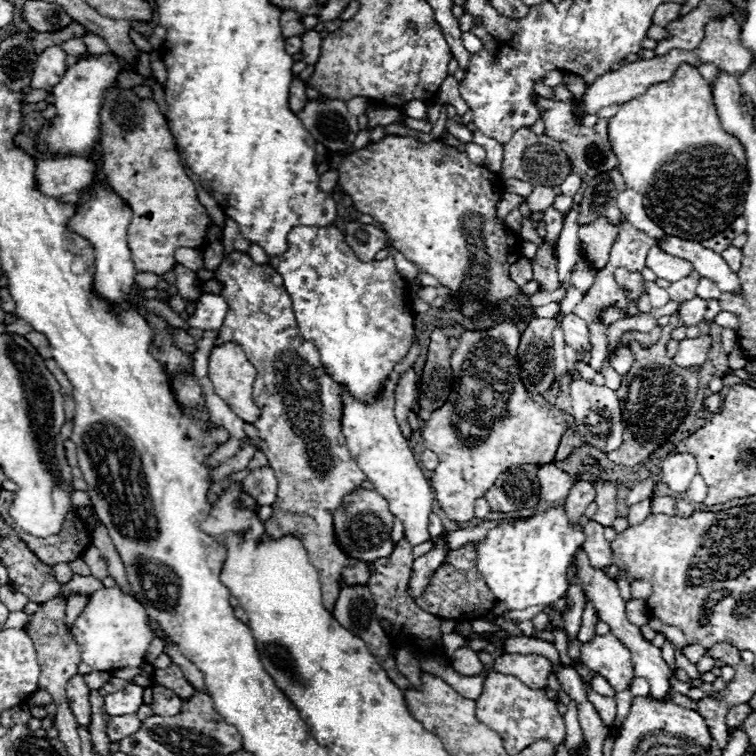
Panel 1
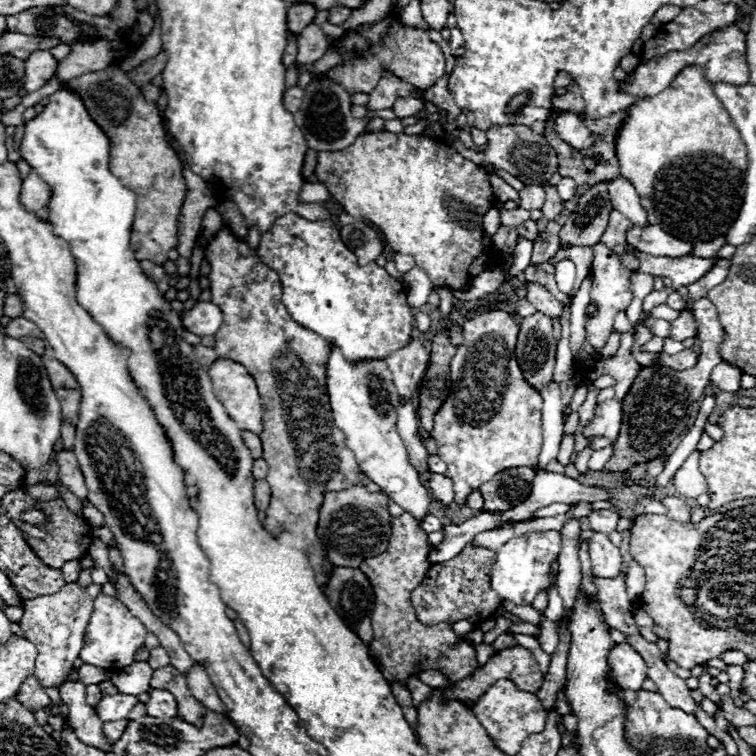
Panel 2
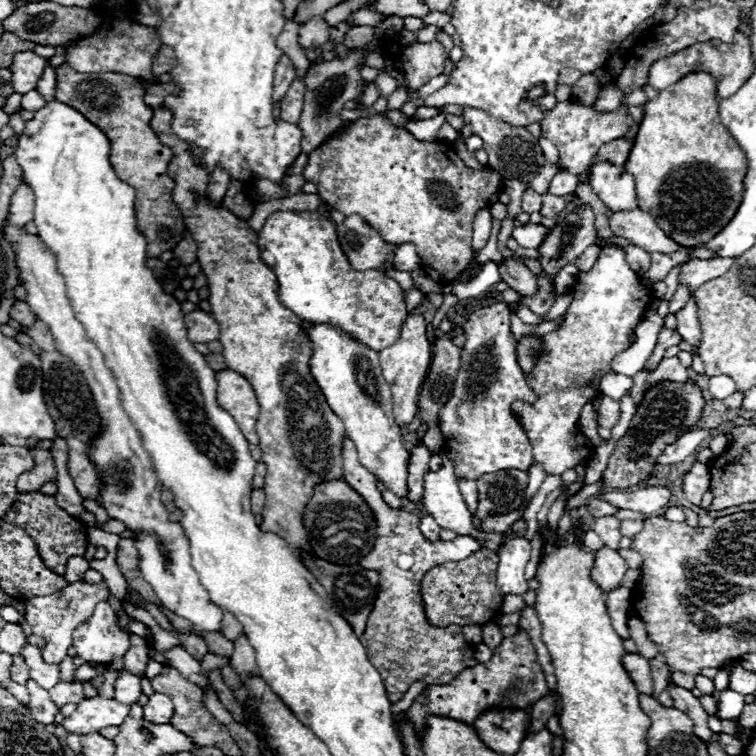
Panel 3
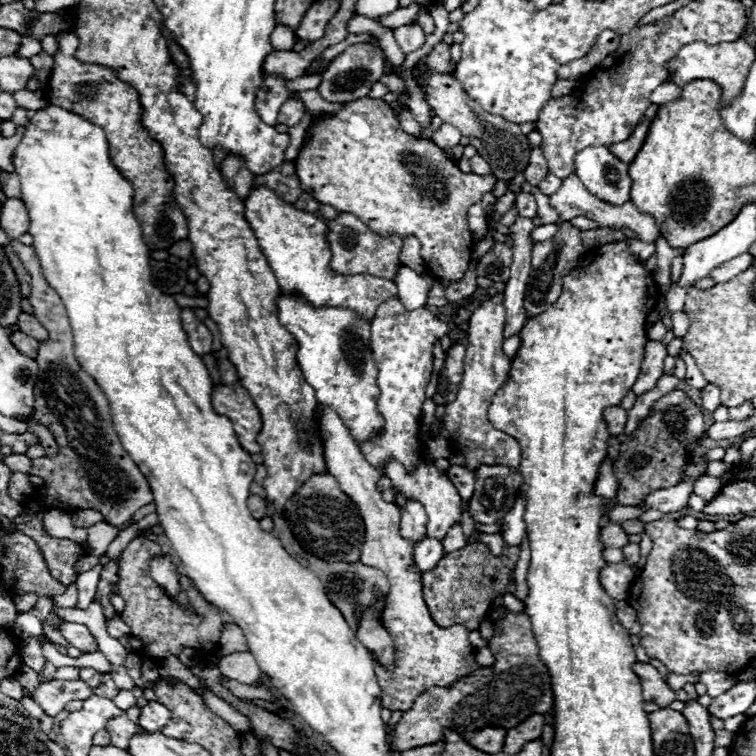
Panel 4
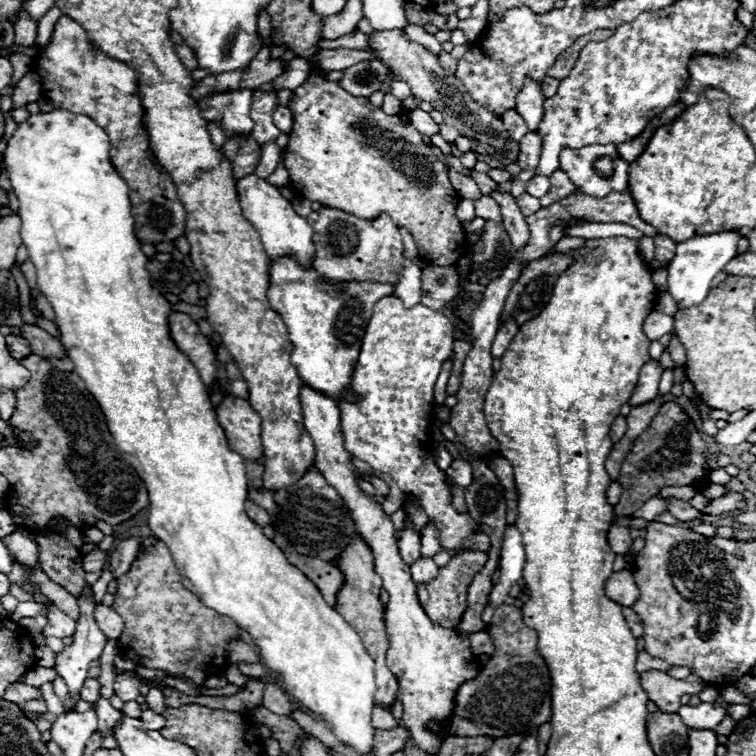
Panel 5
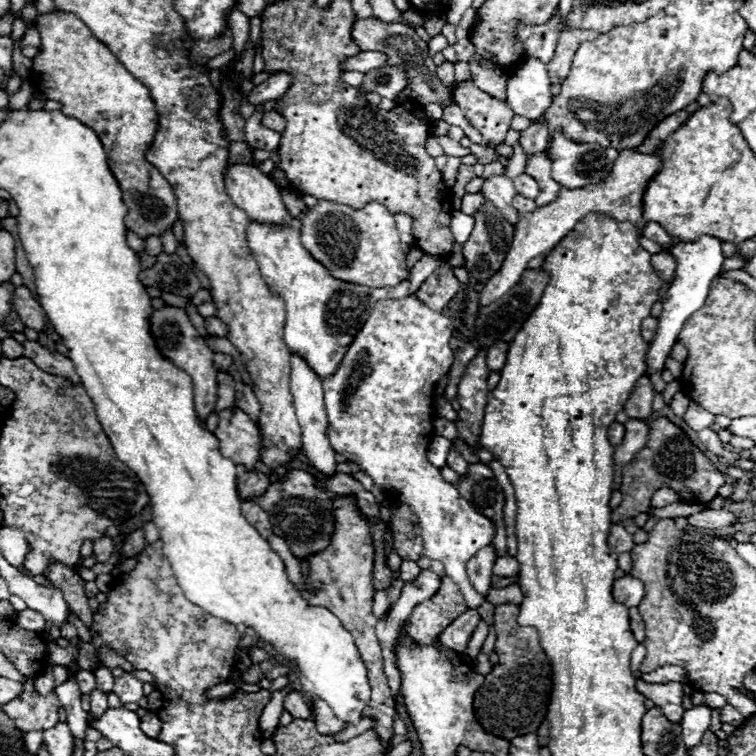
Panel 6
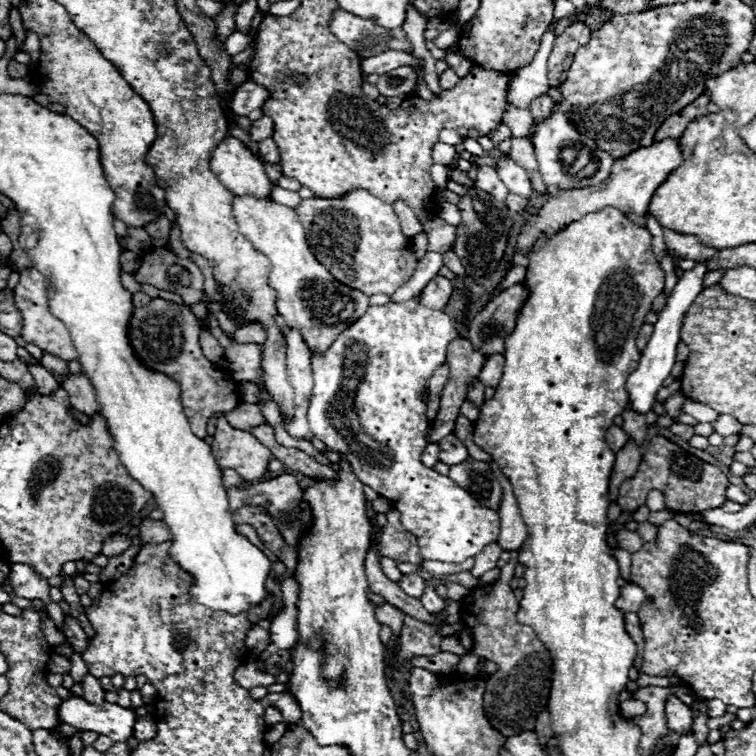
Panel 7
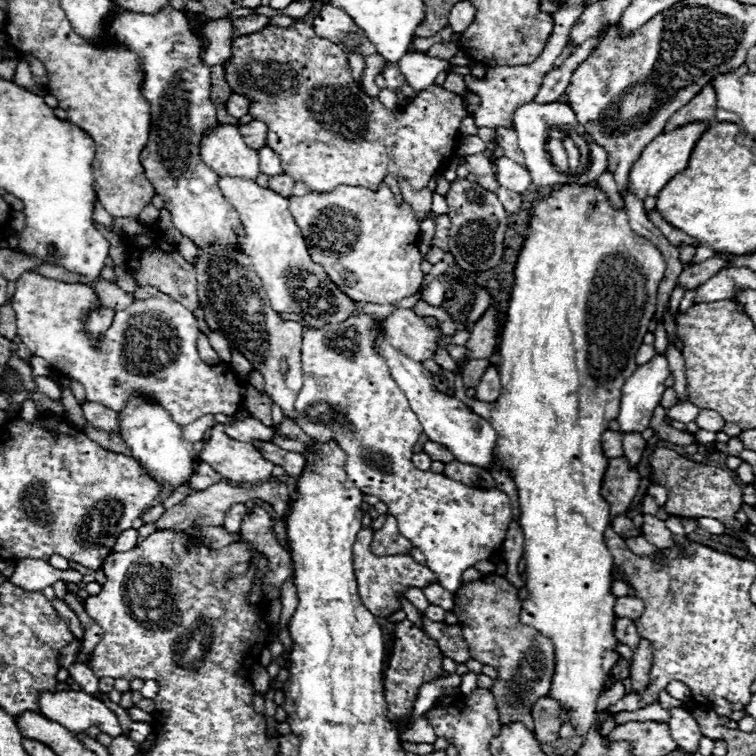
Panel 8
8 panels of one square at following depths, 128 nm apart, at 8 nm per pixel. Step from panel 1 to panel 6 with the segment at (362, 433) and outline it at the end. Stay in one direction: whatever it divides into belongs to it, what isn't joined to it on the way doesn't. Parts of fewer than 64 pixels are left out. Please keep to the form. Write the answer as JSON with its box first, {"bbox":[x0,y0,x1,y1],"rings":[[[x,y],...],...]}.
{"bbox":[246,220,444,378],"rings":[[[250,220],[246,236],[250,242],[250,250],[254,250],[254,256],[260,264],[264,280],[268,282],[270,288],[280,292],[286,302],[284,342],[288,344],[290,352],[300,354],[320,378],[330,376],[338,368],[344,356],[342,352],[348,348],[354,334],[362,328],[372,306],[378,300],[382,298],[398,300],[416,294],[422,282],[444,262],[442,256],[426,254],[414,264],[410,276],[402,284],[394,288],[368,288],[332,278],[330,272],[318,260],[314,260],[310,252],[302,246],[298,220],[292,220],[288,226],[270,226]]]}

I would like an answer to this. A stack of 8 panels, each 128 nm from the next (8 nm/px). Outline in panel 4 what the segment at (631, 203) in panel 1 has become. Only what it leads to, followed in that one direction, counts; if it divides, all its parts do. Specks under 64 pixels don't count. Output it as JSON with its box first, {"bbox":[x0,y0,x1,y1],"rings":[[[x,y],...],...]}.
{"bbox":[574,146,630,204],"rings":[[[606,146],[586,148],[574,156],[576,174],[596,198],[608,204],[624,204],[630,200],[628,164],[614,158]]]}

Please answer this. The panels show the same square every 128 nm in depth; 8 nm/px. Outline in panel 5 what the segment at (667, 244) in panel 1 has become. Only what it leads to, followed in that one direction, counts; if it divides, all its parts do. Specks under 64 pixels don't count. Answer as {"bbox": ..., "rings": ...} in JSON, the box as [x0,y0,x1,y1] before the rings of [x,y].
{"bbox":[540,170,578,208],"rings":[[[556,170],[548,178],[550,178],[550,194],[544,194],[540,198],[540,206],[542,208],[546,208],[546,206],[550,206],[550,204],[554,204],[554,202],[558,202],[562,198],[566,198],[572,192],[578,192],[576,186],[568,180],[568,176],[562,170]]]}

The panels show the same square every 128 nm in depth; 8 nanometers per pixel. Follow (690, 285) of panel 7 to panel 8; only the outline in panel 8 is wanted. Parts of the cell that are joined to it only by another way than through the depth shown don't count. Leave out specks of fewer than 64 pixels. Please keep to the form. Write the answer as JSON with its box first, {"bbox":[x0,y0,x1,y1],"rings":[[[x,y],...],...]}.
{"bbox":[616,356,668,434],"rings":[[[654,356],[648,364],[638,366],[630,380],[626,380],[626,386],[622,386],[620,414],[616,418],[620,434],[634,430],[644,432],[650,426],[652,414],[666,390],[664,380],[668,374],[666,356]]]}

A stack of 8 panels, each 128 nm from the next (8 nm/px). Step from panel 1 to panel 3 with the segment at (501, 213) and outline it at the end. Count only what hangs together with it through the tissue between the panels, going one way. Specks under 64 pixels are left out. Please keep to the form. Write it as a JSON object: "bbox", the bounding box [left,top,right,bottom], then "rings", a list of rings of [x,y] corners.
{"bbox":[472,208,492,250],"rings":[[[480,208],[476,212],[474,224],[472,224],[472,246],[474,246],[474,250],[480,250],[486,246],[490,230],[492,230],[492,214],[488,208]]]}

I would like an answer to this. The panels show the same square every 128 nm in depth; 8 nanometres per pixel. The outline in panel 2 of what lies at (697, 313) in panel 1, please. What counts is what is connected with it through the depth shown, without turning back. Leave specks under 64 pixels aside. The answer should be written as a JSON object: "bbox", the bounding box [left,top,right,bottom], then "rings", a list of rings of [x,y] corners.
{"bbox":[670,312,696,342],"rings":[[[680,312],[680,316],[672,322],[672,328],[670,328],[670,340],[676,340],[676,342],[684,342],[686,338],[692,338],[696,334],[696,320],[692,314],[688,312]]]}

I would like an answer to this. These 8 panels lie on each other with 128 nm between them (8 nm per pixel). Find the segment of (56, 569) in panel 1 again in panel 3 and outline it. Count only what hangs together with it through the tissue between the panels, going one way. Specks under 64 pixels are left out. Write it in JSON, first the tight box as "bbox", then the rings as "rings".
{"bbox":[66,556,90,582],"rings":[[[74,556],[70,558],[70,562],[66,564],[66,582],[82,582],[84,572],[90,568],[90,560],[82,558],[82,556]]]}

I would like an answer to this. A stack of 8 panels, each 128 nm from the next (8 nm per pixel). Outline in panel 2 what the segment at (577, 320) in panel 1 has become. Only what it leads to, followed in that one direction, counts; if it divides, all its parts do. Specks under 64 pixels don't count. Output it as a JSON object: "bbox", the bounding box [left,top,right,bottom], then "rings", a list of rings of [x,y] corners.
{"bbox":[524,282,562,318],"rings":[[[526,282],[524,288],[526,288],[526,300],[532,302],[540,312],[544,312],[550,318],[560,316],[562,304],[544,286],[540,286],[536,282]]]}

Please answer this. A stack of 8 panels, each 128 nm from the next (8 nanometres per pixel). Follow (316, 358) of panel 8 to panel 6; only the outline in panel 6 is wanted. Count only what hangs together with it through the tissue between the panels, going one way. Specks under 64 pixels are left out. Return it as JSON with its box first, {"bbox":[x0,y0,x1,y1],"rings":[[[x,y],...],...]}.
{"bbox":[322,296,496,610],"rings":[[[414,296],[376,302],[370,318],[350,342],[338,370],[322,380],[328,418],[326,436],[330,446],[356,462],[374,484],[392,496],[390,500],[410,506],[420,520],[424,556],[442,562],[446,576],[462,590],[466,606],[478,610],[482,594],[472,588],[466,576],[466,562],[494,540],[496,526],[490,518],[478,514],[426,458],[434,420],[434,384],[450,370],[454,360],[448,346],[452,332],[450,318],[430,310]]]}

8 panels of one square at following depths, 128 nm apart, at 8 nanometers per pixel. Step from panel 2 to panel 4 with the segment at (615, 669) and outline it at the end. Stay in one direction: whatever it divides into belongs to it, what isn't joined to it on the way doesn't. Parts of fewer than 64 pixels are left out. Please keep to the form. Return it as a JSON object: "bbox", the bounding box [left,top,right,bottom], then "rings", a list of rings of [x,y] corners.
{"bbox":[634,662,676,708],"rings":[[[636,662],[634,672],[642,682],[642,694],[646,702],[656,702],[660,708],[668,708],[676,700],[674,690],[666,684],[666,680],[660,676],[660,672],[654,666]]]}

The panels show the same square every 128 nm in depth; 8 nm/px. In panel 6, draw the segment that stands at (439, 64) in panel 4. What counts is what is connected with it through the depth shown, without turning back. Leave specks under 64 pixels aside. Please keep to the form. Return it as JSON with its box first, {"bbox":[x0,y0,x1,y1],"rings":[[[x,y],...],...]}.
{"bbox":[436,62,456,84],"rings":[[[444,62],[442,66],[438,66],[436,74],[438,74],[438,80],[442,84],[454,84],[456,82],[456,78],[454,78],[454,64],[452,62]]]}

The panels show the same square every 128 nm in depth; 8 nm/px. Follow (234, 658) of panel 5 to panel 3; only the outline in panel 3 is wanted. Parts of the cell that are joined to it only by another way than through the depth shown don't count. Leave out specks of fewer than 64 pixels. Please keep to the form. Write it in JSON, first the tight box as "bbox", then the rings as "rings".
{"bbox":[222,612,242,642],"rings":[[[224,612],[224,618],[222,618],[222,636],[230,642],[234,642],[238,636],[242,636],[242,624],[230,614],[230,612]]]}

